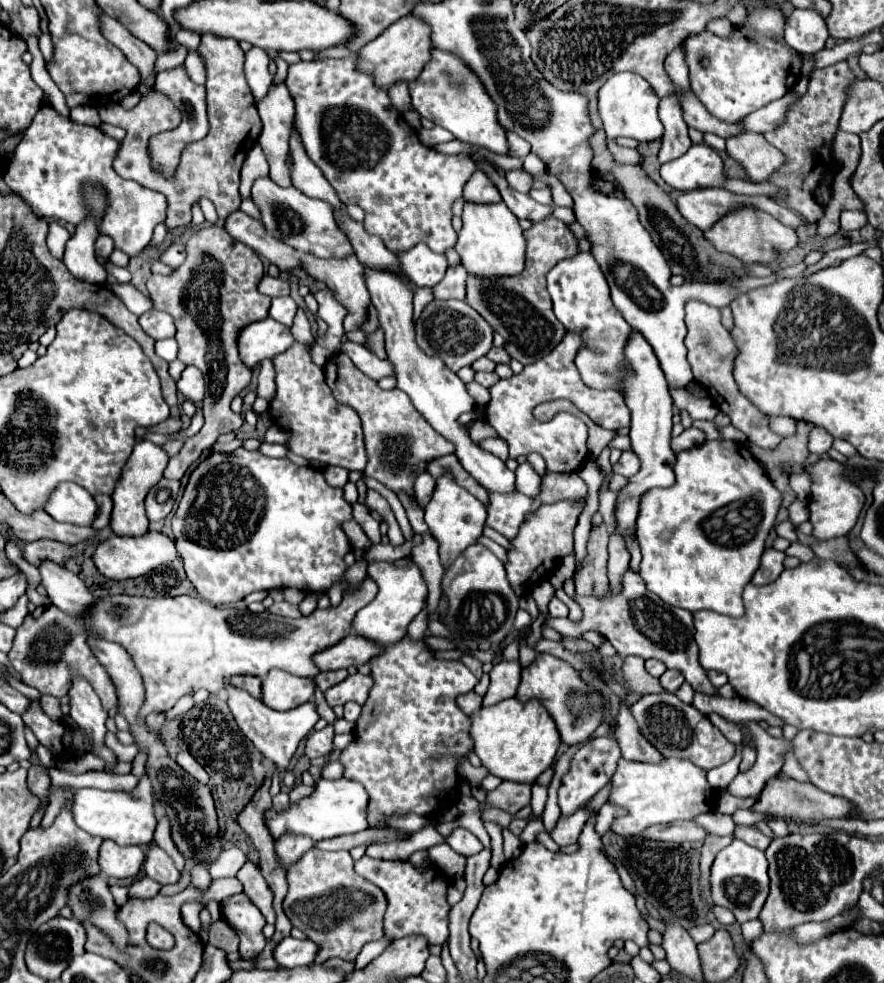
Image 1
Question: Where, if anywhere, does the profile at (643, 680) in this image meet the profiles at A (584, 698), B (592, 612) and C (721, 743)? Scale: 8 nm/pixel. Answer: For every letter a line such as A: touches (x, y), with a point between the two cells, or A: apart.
A: apart
B: touches (636, 655)
C: touches (654, 693)

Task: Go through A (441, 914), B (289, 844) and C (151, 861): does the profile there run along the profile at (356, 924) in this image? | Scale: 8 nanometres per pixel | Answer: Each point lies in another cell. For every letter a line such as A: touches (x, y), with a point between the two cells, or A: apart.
A: touches (379, 888)
B: touches (299, 859)
C: apart

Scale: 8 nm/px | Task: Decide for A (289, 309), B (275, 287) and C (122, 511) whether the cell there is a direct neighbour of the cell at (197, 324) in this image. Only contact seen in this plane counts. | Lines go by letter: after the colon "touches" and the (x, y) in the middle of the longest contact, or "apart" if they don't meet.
A: touches (269, 307)
B: touches (259, 289)
C: touches (165, 467)

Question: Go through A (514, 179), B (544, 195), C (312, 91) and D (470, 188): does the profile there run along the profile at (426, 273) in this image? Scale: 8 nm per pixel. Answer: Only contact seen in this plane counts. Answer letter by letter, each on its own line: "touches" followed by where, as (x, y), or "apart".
A: apart
B: apart
C: touches (422, 243)
D: apart

